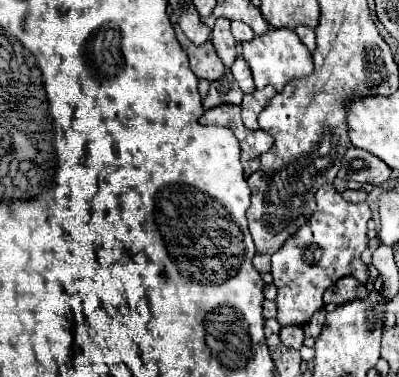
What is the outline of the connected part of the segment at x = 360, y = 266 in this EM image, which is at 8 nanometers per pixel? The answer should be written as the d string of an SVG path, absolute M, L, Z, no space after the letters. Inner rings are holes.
M322 185L316 193L318 209L306 225L302 225L290 241L286 241L272 257L274 285L278 287L278 323L304 325L310 317L324 307L322 295L334 285L334 281L352 275L362 285L368 281L368 267L360 261L360 253L368 247L366 223L370 219L370 207L366 203L348 203L332 185Z

